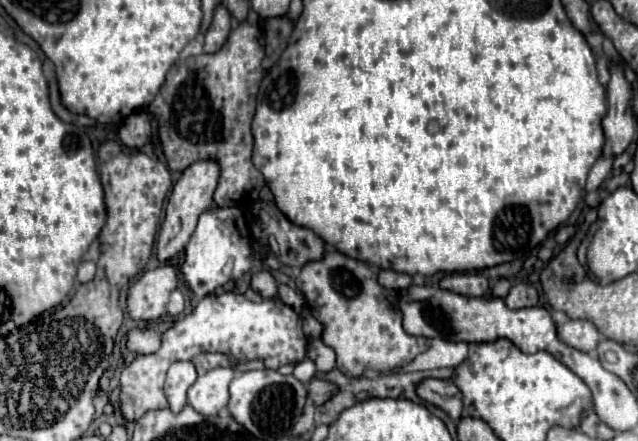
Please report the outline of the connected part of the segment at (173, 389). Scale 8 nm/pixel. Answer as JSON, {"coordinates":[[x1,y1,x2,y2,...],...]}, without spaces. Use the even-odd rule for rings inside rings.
{"coordinates":[[178,361,168,369,166,385,164,385,164,395,168,399,170,411,176,415,184,409,186,405,186,393,190,385,196,381,196,371,192,369,190,361]]}

